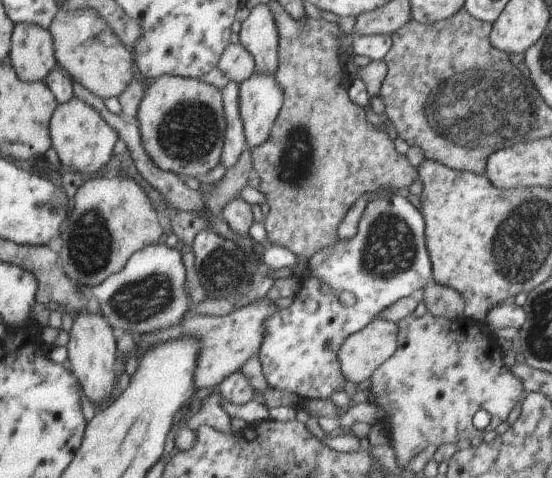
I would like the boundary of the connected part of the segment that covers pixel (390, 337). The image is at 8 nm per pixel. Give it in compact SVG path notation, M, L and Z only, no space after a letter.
M375 318L367 327L354 333L354 339L346 339L346 347L342 347L342 368L346 371L346 380L360 384L366 381L384 361L387 361L397 351L396 323L386 319Z

